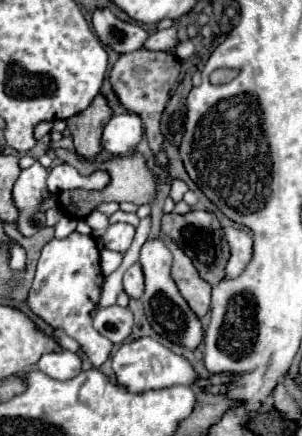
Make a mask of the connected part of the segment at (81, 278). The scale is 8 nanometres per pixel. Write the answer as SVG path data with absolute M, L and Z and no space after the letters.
M72 233L66 239L52 239L42 249L42 255L36 265L34 283L28 291L28 307L34 315L44 319L52 327L64 329L72 339L80 343L80 349L86 353L94 367L100 367L112 353L112 341L106 341L94 327L90 319L92 307L100 299L104 275L100 271L100 255L94 237Z

